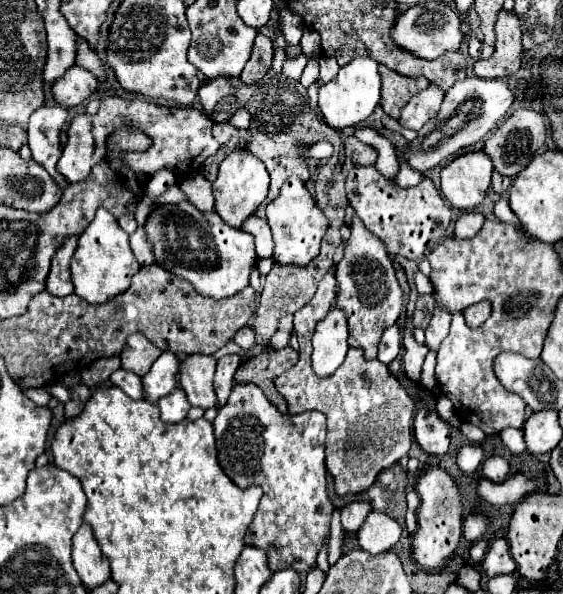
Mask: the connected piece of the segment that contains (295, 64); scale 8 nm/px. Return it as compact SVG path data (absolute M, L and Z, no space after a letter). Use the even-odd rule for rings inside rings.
M298 57L298 59L284 59L284 73L290 77L290 79L300 79L302 75L302 69L306 67L306 57Z

